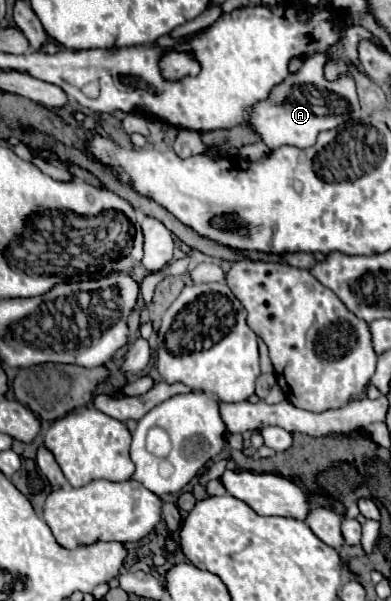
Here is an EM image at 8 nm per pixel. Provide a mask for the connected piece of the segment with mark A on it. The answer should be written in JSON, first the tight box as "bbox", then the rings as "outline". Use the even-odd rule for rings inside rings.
{"bbox":[250,55,362,149],"outline":[[[312,55],[302,61],[302,69],[288,75],[280,85],[276,85],[266,101],[260,101],[250,111],[250,125],[260,133],[268,149],[278,149],[282,145],[310,147],[314,145],[318,133],[336,129],[338,125],[354,119],[358,121],[362,111],[356,95],[356,85],[350,77],[340,77],[336,81],[326,81],[322,67],[326,63],[324,55]]]}

